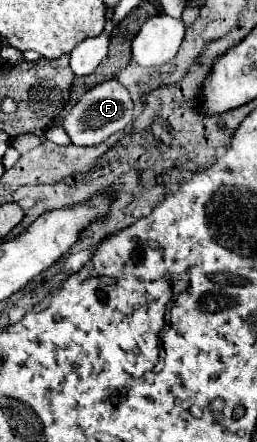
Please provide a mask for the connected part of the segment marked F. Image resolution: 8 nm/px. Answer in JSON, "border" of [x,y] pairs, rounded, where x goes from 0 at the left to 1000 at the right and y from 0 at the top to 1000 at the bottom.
{"border":[[[420,179],[405,188],[381,188],[350,206],[335,206],[311,219],[311,229],[280,242],[280,251],[241,269],[233,283],[265,301],[265,310],[288,328],[311,328],[311,333],[389,328],[436,301],[475,296],[475,292],[498,287],[498,278],[521,265],[514,251],[521,251],[521,233],[498,215],[498,201],[482,201],[482,192],[467,192],[451,179]]]}

